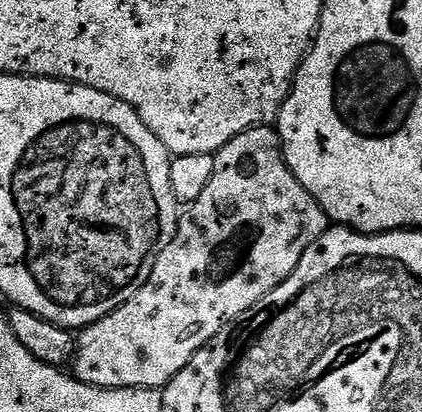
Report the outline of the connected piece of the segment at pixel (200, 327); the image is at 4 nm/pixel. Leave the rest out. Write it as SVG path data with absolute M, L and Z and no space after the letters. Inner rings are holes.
M271 125L255 126L238 136L234 136L234 140L230 140L222 149L217 150L215 156L214 176L210 176L210 184L206 184L202 196L198 196L198 200L194 200L185 209L188 211L185 214L183 211L179 215L176 235L172 237L172 242L166 248L166 252L162 252L162 256L158 256L158 264L154 264L154 272L150 272L150 280L146 280L146 284L142 288L138 288L138 292L134 292L134 296L130 296L130 300L126 300L126 304L122 304L102 320L98 320L79 331L76 338L76 353L70 363L74 377L79 382L107 390L125 390L126 388L154 390L167 386L171 378L178 372L182 372L182 368L186 368L188 361L227 322L233 322L238 316L242 316L242 312L254 308L254 304L258 304L258 300L262 300L262 296L266 296L274 288L278 288L278 284L285 282L294 272L294 268L298 268L298 260L302 260L306 248L310 248L310 244L314 244L314 240L318 240L318 236L322 236L328 231L330 225L328 215L314 200L314 196L310 196L310 192L306 192L306 188L302 188L302 184L298 184L298 180L290 172L290 168L284 159L284 151L280 148L280 136Z

